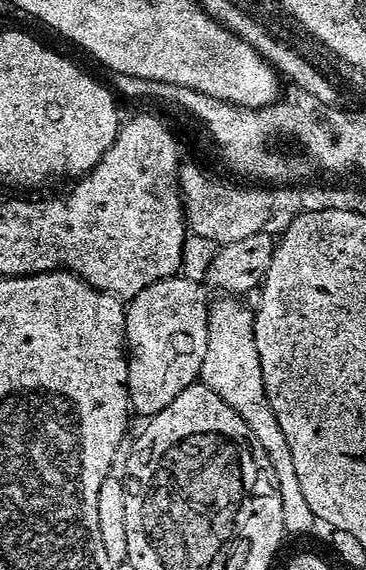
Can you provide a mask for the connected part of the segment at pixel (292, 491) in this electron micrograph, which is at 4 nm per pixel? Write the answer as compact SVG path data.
M220 295L216 298L210 302L208 350L204 353L199 380L237 413L268 455L280 489L280 517L283 518L284 533L306 533L315 527L316 520L300 492L288 443L264 393L263 374L255 343L253 310L242 305L242 301L235 296Z

